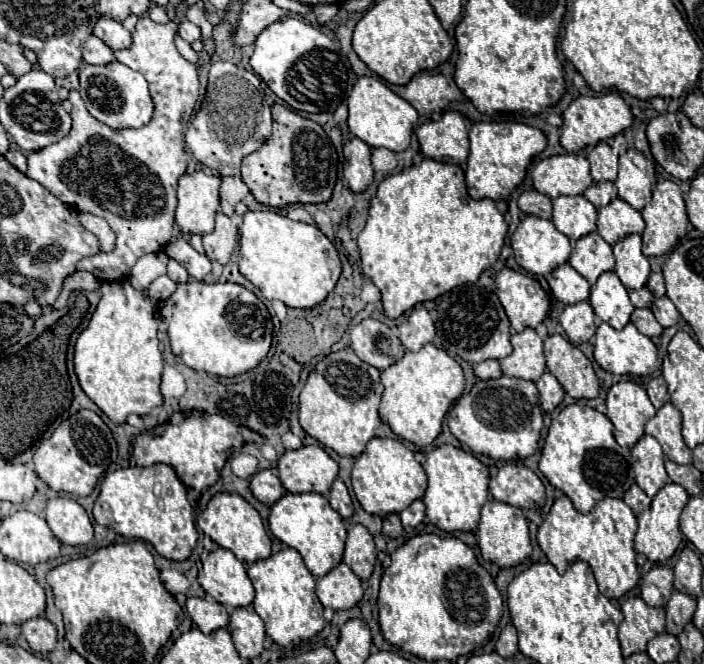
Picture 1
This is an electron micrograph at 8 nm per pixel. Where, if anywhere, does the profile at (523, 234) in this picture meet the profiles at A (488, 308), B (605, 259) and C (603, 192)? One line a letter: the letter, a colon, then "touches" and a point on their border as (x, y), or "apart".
A: apart
B: touches (570, 252)
C: apart

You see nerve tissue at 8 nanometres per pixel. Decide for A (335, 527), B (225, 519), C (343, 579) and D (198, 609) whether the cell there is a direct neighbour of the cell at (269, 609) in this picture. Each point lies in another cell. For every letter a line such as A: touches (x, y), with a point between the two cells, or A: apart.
A: touches (303, 560)
B: touches (259, 559)
C: touches (317, 595)
D: apart

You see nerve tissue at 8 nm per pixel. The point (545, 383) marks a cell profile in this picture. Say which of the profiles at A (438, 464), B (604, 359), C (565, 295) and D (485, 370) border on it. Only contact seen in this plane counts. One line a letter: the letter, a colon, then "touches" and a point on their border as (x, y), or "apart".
A: apart
B: apart
C: apart
D: apart

